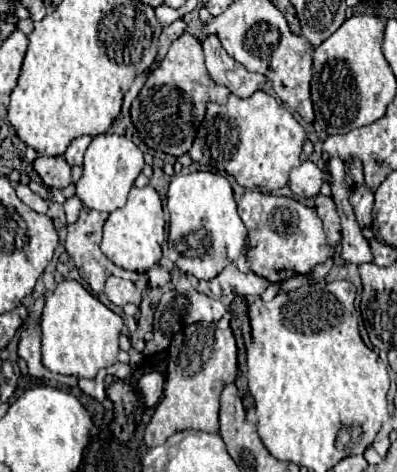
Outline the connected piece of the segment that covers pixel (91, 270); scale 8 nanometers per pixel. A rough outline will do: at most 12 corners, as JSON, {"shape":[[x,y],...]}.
{"shape":[[81,208],[65,248],[83,280],[103,294],[109,276],[137,282],[101,250],[107,212]]}

